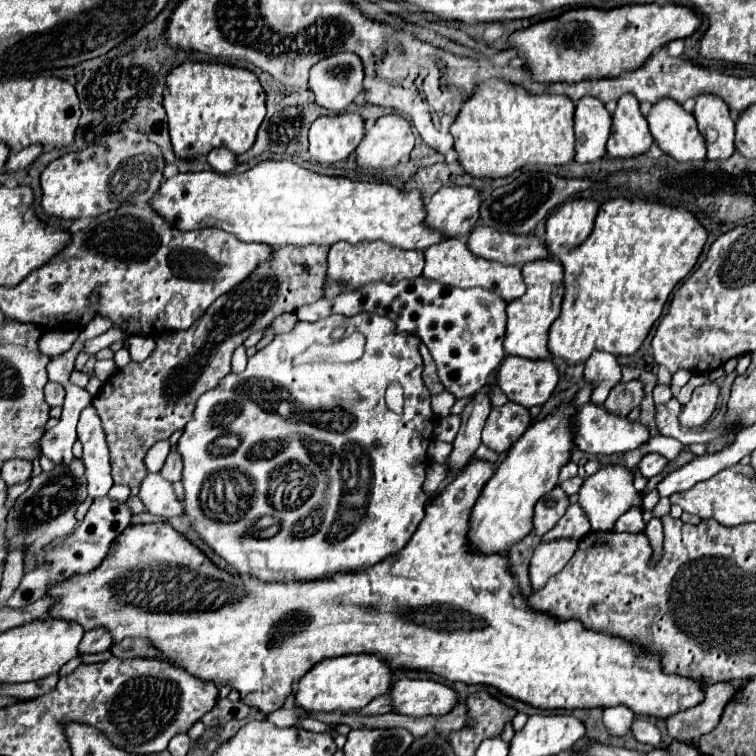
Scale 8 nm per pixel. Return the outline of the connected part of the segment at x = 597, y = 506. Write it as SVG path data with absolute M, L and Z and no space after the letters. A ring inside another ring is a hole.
M604 464L600 466L600 470L592 476L588 476L584 480L584 484L580 486L578 492L578 504L582 506L582 510L586 512L592 530L612 530L614 522L630 508L630 506L640 506L640 494L634 490L632 486L632 472L626 470L624 466L616 466L616 464Z

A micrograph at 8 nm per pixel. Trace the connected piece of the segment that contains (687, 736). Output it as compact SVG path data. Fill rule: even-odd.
M742 682L708 684L704 690L704 700L698 706L678 712L666 720L668 736L680 742L692 742L692 738L698 740L702 734L708 734L718 724L726 702L740 686Z

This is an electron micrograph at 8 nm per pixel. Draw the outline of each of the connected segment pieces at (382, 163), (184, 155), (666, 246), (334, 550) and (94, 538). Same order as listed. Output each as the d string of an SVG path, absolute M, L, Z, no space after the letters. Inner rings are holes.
M396 114L382 116L356 148L356 164L362 168L394 168L412 148L414 134L410 124Z
M184 62L172 70L166 78L164 88L164 108L168 114L168 128L172 146L178 158L194 160L206 156L212 148L224 146L234 154L244 154L256 142L256 130L266 114L266 94L254 72L238 66L226 66L216 62Z
M626 197L608 200L600 212L599 208L600 204L596 200L568 200L546 220L546 248L564 266L564 297L560 316L550 326L548 350L552 358L562 358L570 366L586 362L596 350L610 352L614 356L634 354L642 346L652 324L662 314L662 308L674 286L684 280L698 262L698 256L708 238L704 226L688 210Z
M336 314L316 322L298 322L290 332L278 334L266 348L248 358L244 372L230 372L216 388L198 398L192 420L176 446L184 462L184 514L190 518L192 530L224 558L236 574L254 576L262 582L308 582L330 578L338 572L366 570L364 566L374 566L406 546L424 518L428 496L422 490L422 482L428 466L426 450L436 420L430 406L430 392L422 382L424 364L418 350L420 344L420 338L398 332L396 324L380 314ZM334 328L344 328L344 336L352 332L364 334L366 346L360 360L346 364L294 364L294 356L312 344L334 344ZM392 382L404 388L402 414L392 412L384 400L384 392ZM304 440L318 448L308 452ZM268 442L278 442L284 450L272 454L272 458L252 458L252 446L268 446ZM284 462L308 466L308 470L316 474L316 490L304 498L300 496L298 504L288 510L272 510L272 506L268 506L268 478L272 470Z
M108 496L104 498L96 498L94 504L90 506L86 518L80 522L80 526L68 536L62 540L60 544L60 550L58 546L48 550L42 564L38 564L36 570L32 570L30 574L26 574L20 582L20 586L16 588L16 592L12 594L12 598L8 600L8 606L12 608L22 608L26 604L32 604L36 600L40 600L48 586L52 586L54 582L60 582L60 580L66 580L70 578L74 572L88 572L88 570L94 570L106 556L112 540L130 524L130 510L126 508L126 504L120 504L120 502L114 502L110 500Z

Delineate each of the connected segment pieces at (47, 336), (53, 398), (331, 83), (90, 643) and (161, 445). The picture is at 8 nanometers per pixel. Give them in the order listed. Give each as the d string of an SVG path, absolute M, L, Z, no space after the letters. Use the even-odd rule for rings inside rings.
M56 330L56 332L44 332L38 342L40 354L46 356L58 356L66 352L74 340L78 338L78 330Z
M48 382L44 386L44 398L46 398L48 406L62 406L64 394L66 394L64 388L60 384L56 384L56 382Z
M352 52L332 54L322 58L310 70L310 90L316 94L316 104L332 114L342 114L362 92L364 66L360 56Z
M94 628L90 632L84 634L80 646L78 646L78 654L98 654L104 652L112 646L112 638L104 628Z
M168 440L156 442L156 444L148 450L148 454L144 456L146 470L148 470L148 472L158 472L158 470L162 468L162 464L164 464L168 452L170 452L170 442L168 442Z

